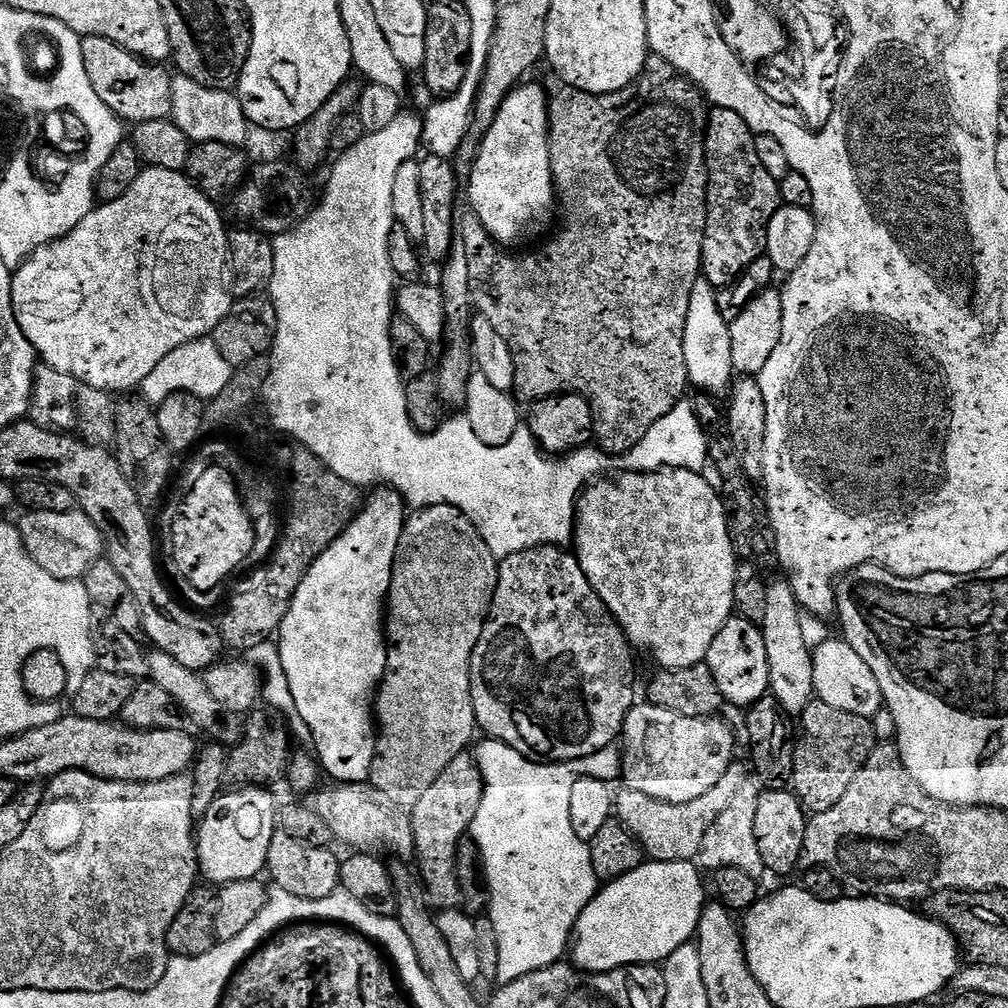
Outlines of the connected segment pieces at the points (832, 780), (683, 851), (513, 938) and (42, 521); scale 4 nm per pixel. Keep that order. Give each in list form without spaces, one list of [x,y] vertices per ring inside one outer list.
[[[813,699],[804,707],[798,724],[801,728],[800,741],[795,741],[792,753],[794,770],[790,788],[809,813],[825,812],[841,800],[846,790],[850,790],[850,782],[854,782],[858,770],[862,770],[876,747],[878,741],[872,721],[869,717],[850,714]]]
[[[734,762],[722,774],[721,780],[702,798],[694,798],[694,802],[662,802],[658,798],[650,798],[650,794],[638,794],[638,790],[624,786],[614,796],[614,816],[626,826],[626,830],[640,843],[648,860],[662,862],[695,861],[702,850],[702,838],[706,838],[706,830],[714,826],[714,821],[721,816],[722,810],[732,801],[734,794],[749,783],[750,768],[747,763]]]
[[[484,738],[475,745],[474,755],[476,765],[480,767],[480,773],[484,779],[484,793],[482,794],[482,806],[478,806],[478,814],[474,818],[470,829],[470,835],[480,847],[480,853],[484,859],[484,869],[488,879],[488,895],[490,897],[490,917],[494,922],[495,933],[498,934],[498,976],[500,984],[509,984],[518,978],[522,978],[531,972],[542,970],[551,964],[559,964],[565,959],[570,948],[570,941],[576,931],[576,923],[582,914],[584,907],[595,898],[598,891],[598,881],[594,874],[594,862],[592,861],[592,849],[589,841],[578,838],[574,834],[574,826],[570,823],[570,790],[574,790],[574,782],[581,776],[598,776],[601,778],[619,777],[622,772],[622,752],[619,747],[603,748],[586,758],[567,760],[564,764],[550,764],[528,760],[518,750],[506,746],[502,742],[491,738]]]
[[[73,510],[66,514],[46,514],[25,511],[23,515],[18,520],[18,527],[24,549],[31,560],[38,562],[38,566],[42,566],[42,570],[54,578],[80,580],[90,570],[92,563],[105,555],[104,536],[84,512]]]

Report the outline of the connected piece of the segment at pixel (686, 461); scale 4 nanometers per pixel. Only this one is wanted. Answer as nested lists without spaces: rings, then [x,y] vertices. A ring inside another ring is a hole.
[[[691,399],[679,400],[666,414],[666,418],[658,418],[654,426],[650,426],[650,434],[638,442],[623,457],[623,471],[626,472],[659,472],[662,468],[685,468],[691,472],[702,473],[709,467],[706,431],[696,416],[696,409]]]

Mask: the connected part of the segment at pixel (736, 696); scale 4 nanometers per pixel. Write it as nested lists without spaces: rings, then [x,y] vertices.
[[[733,614],[722,630],[718,630],[718,638],[710,642],[706,663],[710,674],[714,674],[714,682],[718,682],[718,690],[722,690],[729,705],[737,704],[741,710],[747,710],[754,702],[769,695],[770,662],[766,662],[766,642],[757,621]]]

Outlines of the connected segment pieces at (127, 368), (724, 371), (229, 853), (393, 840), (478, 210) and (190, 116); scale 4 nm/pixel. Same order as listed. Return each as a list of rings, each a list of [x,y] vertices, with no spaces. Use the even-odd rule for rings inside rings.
[[[145,167],[134,186],[130,186],[130,190],[122,194],[122,198],[114,198],[114,202],[96,206],[93,212],[86,213],[76,225],[73,223],[61,240],[51,240],[32,253],[12,272],[12,301],[18,326],[22,326],[22,334],[26,334],[26,338],[34,346],[37,357],[54,370],[70,374],[75,380],[81,380],[95,388],[103,388],[109,394],[128,394],[131,393],[128,392],[131,388],[139,389],[144,380],[150,378],[150,370],[154,370],[154,366],[158,366],[158,362],[162,362],[166,354],[174,354],[174,350],[195,340],[211,337],[218,322],[226,318],[234,303],[230,295],[230,284],[226,279],[229,229],[224,228],[224,220],[216,208],[219,207],[202,195],[184,172]]]
[[[701,278],[694,282],[694,290],[690,294],[690,314],[686,314],[684,353],[689,385],[693,389],[700,388],[696,390],[701,393],[720,398],[731,389],[734,373],[730,362],[729,321],[724,320],[722,314],[718,314],[716,294],[717,289],[707,280]]]
[[[237,787],[236,792],[225,791],[212,805],[210,810],[199,821],[196,838],[196,863],[201,877],[209,880],[212,886],[223,886],[242,882],[243,880],[255,880],[268,867],[268,855],[270,854],[270,838],[278,830],[278,804],[272,801],[271,791],[263,788]]]
[[[371,782],[362,784],[337,783],[332,787],[336,788],[321,787],[319,790],[313,791],[310,796],[310,807],[314,810],[314,814],[318,814],[318,818],[322,818],[322,822],[326,822],[326,826],[330,826],[333,837],[337,841],[341,840],[342,843],[349,844],[349,849],[358,852],[371,852],[373,854],[389,852],[390,855],[396,856],[392,858],[400,862],[408,862],[415,857],[416,847],[414,846],[412,817],[405,809],[398,806],[398,802],[386,798],[386,794],[382,794],[382,790],[375,788]]]
[[[521,83],[509,92],[507,98],[502,102],[498,114],[494,118],[494,126],[484,135],[484,141],[480,144],[480,149],[476,152],[476,160],[472,163],[472,172],[466,177],[468,184],[468,200],[470,210],[482,222],[482,226],[488,231],[489,236],[501,246],[512,246],[519,240],[528,240],[531,236],[536,236],[539,232],[544,232],[548,228],[548,223],[554,220],[555,189],[552,187],[552,171],[550,170],[550,154],[548,153],[548,101],[549,97],[544,96],[544,92],[536,84]]]
[[[179,74],[172,76],[172,89],[170,90],[172,115],[170,119],[186,134],[188,139],[196,144],[206,142],[222,142],[244,146],[250,133],[250,125],[246,114],[242,110],[242,102],[235,91],[223,92],[210,90],[206,86],[198,86],[190,78]]]

